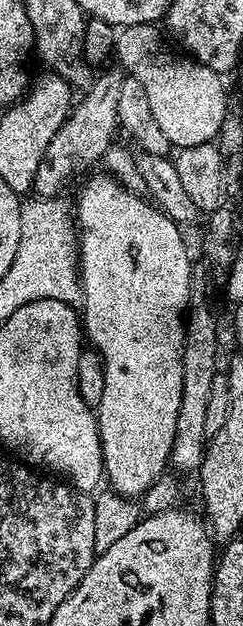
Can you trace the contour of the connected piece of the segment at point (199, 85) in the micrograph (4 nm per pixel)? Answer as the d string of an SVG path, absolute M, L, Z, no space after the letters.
M153 23L121 28L114 40L113 54L118 55L117 62L121 64L129 78L140 81L140 85L144 85L144 89L148 92L148 101L152 104L152 114L160 124L160 130L168 136L168 141L175 148L181 149L217 140L223 130L222 122L226 119L226 87L222 84L223 76L219 72L208 69L193 57L187 57L185 54L177 55L166 44L167 36L165 34L162 36L158 29Z

